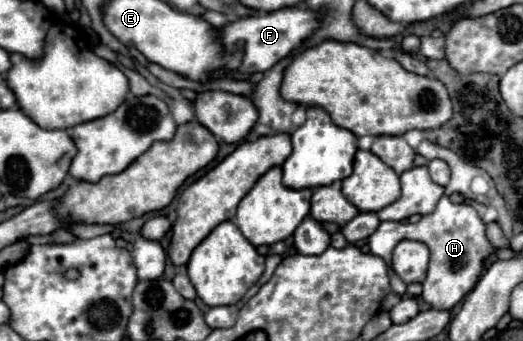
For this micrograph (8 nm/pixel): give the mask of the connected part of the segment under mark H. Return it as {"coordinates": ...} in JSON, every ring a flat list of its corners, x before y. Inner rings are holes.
{"coordinates":[[447,196,437,202,435,212,421,216,417,224,409,222,381,222,379,228,369,236,369,252,383,258,389,267,390,286,394,293,403,296,406,284,391,268,391,252,401,240,419,240,427,244,431,257,427,269,427,278,423,282,423,300,437,310,451,310,457,306,477,284,483,272,483,260,493,254,493,246,485,238,485,224,479,220,477,212,469,204,453,204]]}

